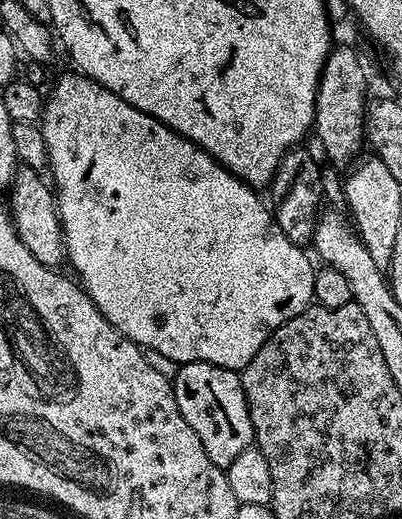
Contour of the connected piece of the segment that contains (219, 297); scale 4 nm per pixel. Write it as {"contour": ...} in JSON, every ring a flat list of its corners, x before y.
{"contour":[[73,73,74,75,66,75,54,88,51,89,50,95,45,96,44,106,42,109,42,118,40,120,40,128,44,141,47,145,47,157,49,159,48,175,52,180,53,190,56,192,58,201,58,219,62,223,62,239,66,242,66,257,69,266,74,266,73,274,76,276,77,282,83,291,88,293,88,297,96,305,96,309,100,309,100,313,109,323,120,333,124,333,124,337,132,340,136,346,146,351,155,351,156,353,164,353,164,357,168,357,173,363,179,365,184,363,211,363,212,365,220,365,229,371,241,373,248,365,248,361,252,361,252,357,256,357,256,353,260,353,260,345,264,345,264,341,268,341,268,337,276,329,280,329,280,325,284,325,287,319,296,317,301,311,305,311,311,306,314,297,314,272,315,264,310,264,311,256,305,255,303,248,299,244,293,243,292,240,284,233,284,229,280,229,278,220,275,219,273,210,261,199,259,192,251,187,249,183,245,183,243,179,237,177,227,169,221,167,208,152,197,147,192,141,185,139,180,133,176,133,168,125,164,125,160,121,156,121,156,117,152,117,148,113,144,113,140,109,136,109,132,105,128,105,128,101,124,101,120,97,116,97,116,93,112,93,108,89,104,89,99,83,93,83,91,79,87,79,81,73]]}

